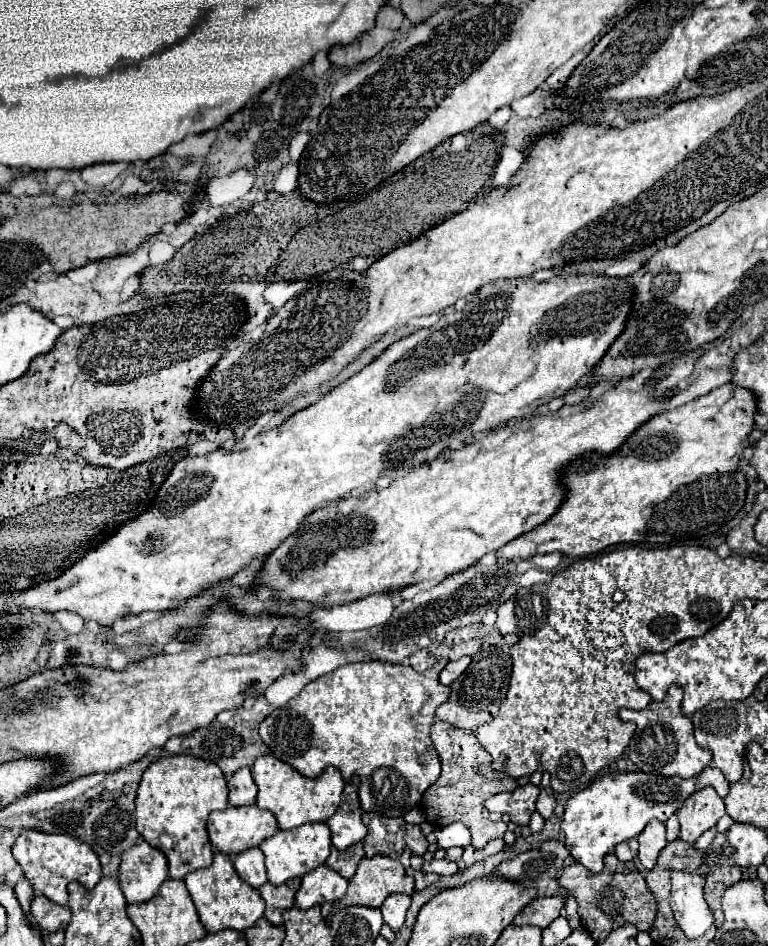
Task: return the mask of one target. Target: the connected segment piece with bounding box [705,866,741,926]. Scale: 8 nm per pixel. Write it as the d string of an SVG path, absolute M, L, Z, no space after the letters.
M733 866L733 868L721 868L715 874L709 874L707 884L705 884L705 900L709 904L709 908L713 910L715 916L715 924L713 926L721 926L724 922L724 915L721 912L721 894L733 884L741 880L741 868Z

